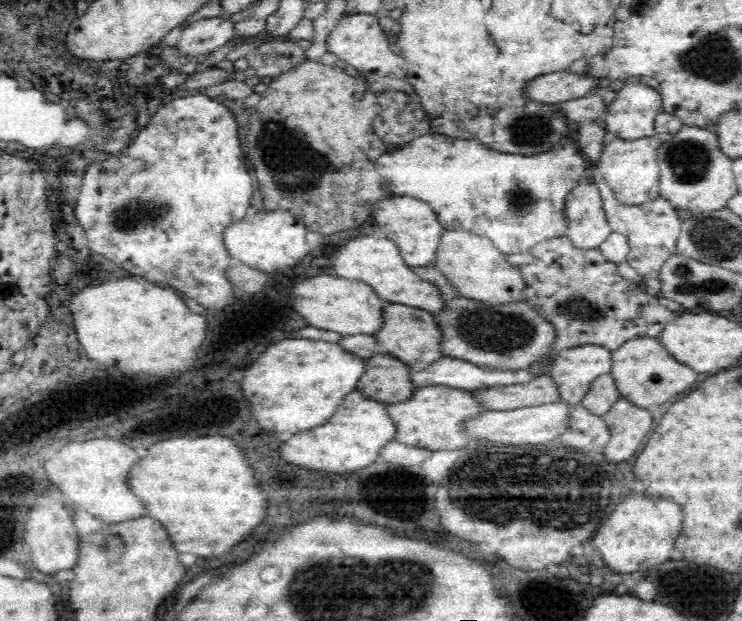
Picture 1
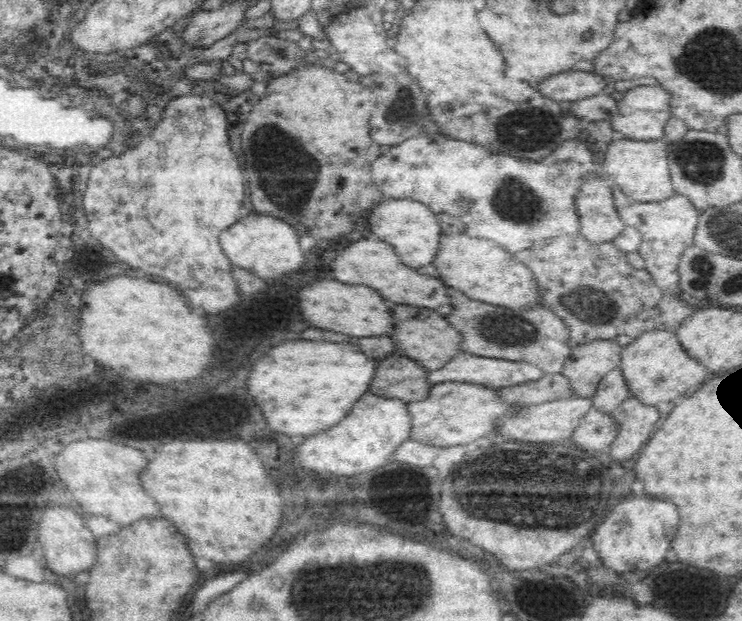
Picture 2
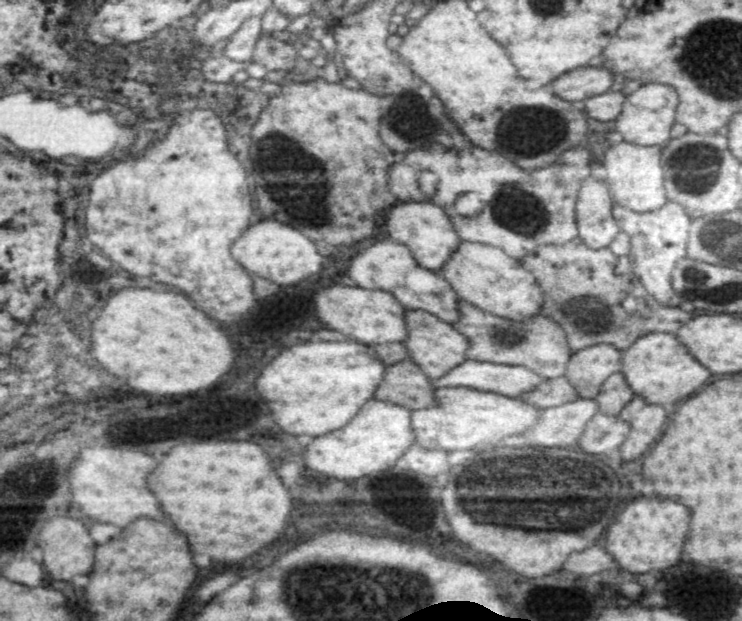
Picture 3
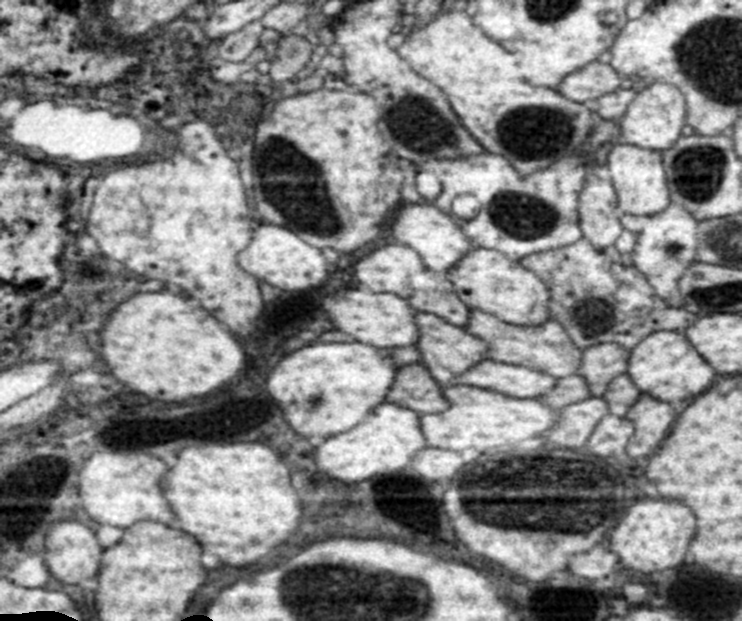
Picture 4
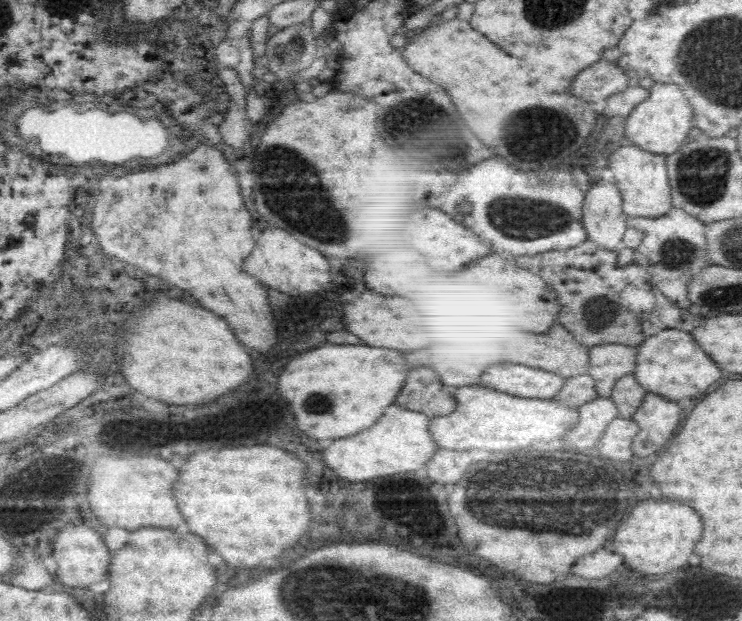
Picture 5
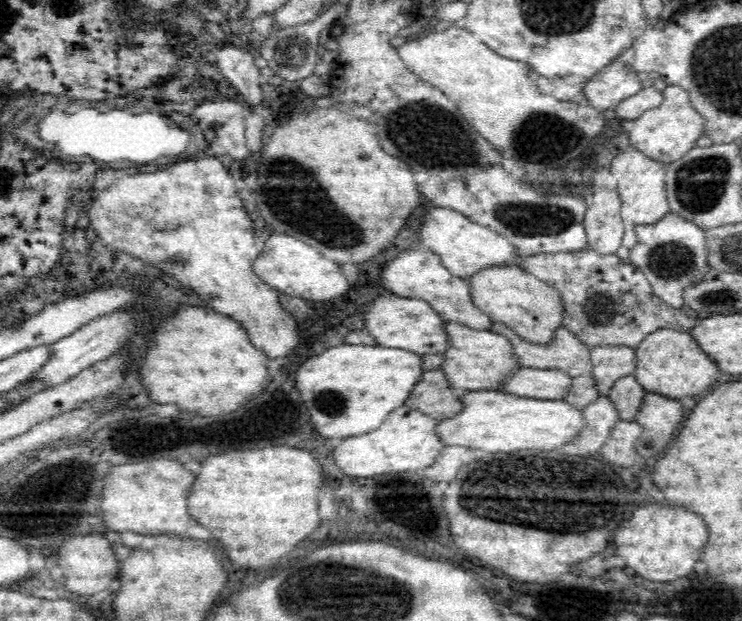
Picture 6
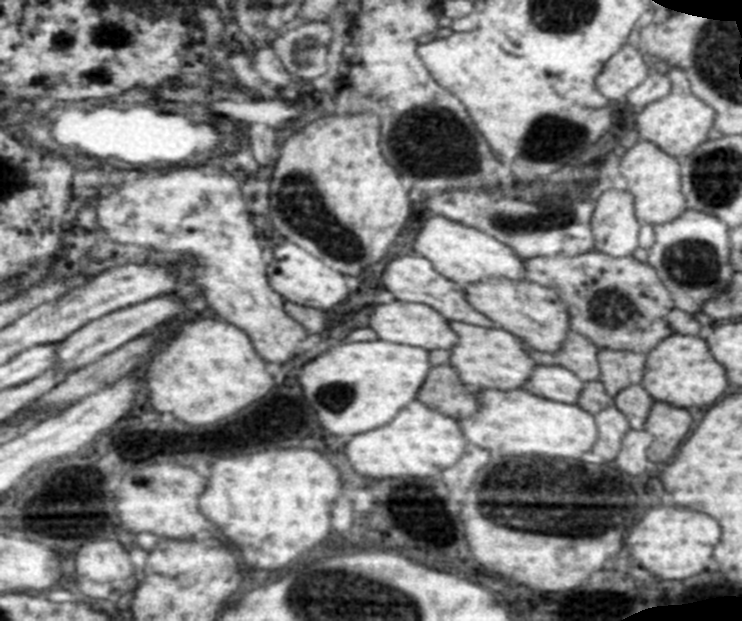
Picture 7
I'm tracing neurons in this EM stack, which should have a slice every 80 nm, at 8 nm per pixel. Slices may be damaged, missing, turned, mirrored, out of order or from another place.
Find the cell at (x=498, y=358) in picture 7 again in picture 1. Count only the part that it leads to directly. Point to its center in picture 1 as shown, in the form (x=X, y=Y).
(x=408, y=334)

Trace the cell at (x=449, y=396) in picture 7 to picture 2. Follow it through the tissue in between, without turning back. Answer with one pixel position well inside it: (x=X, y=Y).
(x=397, y=377)

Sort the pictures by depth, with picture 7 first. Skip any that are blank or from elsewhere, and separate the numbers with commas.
7, 6, 5, 4, 3, 2, 1

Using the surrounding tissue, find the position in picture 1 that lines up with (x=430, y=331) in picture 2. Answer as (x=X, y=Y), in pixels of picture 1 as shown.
(x=428, y=334)

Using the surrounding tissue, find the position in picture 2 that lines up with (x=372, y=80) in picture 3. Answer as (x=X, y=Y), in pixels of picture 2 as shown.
(x=369, y=77)

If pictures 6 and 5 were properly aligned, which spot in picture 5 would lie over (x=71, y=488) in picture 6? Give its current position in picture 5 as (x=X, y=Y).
(x=69, y=484)

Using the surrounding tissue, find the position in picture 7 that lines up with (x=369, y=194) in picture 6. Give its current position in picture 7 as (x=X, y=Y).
(x=366, y=200)

